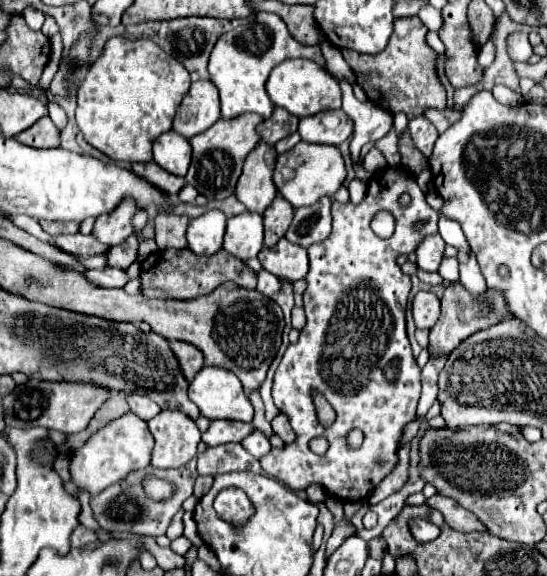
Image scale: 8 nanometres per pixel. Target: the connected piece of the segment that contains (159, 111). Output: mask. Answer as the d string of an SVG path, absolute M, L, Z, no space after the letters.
M112 37L104 53L92 63L88 77L80 85L78 91L78 107L76 107L76 123L84 135L84 139L106 153L114 161L152 161L152 143L158 135L170 131L176 107L190 87L190 75L174 57L166 55L156 43L148 39L128 41L124 37Z

